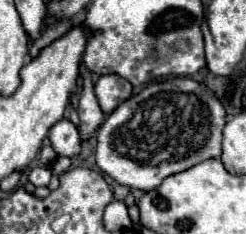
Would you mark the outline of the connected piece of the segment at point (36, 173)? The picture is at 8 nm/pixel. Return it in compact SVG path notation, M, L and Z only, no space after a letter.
M32 168L30 170L30 182L34 184L34 186L48 186L48 182L50 182L50 168Z

